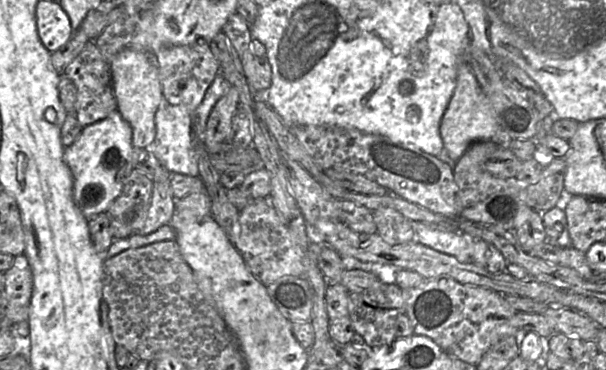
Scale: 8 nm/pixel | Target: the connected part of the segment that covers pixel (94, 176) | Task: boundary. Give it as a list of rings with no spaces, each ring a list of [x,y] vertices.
[[[118,110],[113,111],[105,119],[85,126],[79,137],[64,149],[63,160],[73,176],[73,200],[83,215],[88,218],[106,212],[135,168],[131,126]]]

